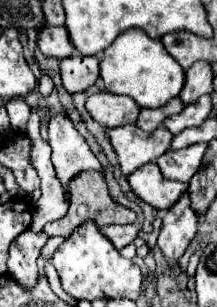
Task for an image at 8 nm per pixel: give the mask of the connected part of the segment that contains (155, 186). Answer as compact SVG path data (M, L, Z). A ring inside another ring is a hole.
M155 162L145 164L143 168L135 170L133 174L127 176L131 190L147 204L151 204L153 208L165 212L167 208L175 206L179 196L183 196L189 190L189 184L183 182L171 182L167 180L159 166Z

